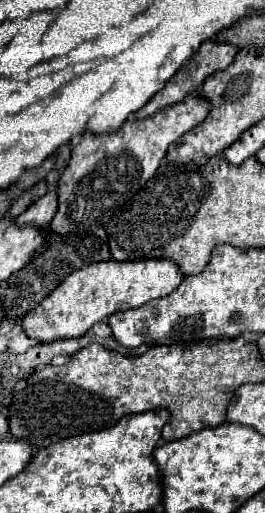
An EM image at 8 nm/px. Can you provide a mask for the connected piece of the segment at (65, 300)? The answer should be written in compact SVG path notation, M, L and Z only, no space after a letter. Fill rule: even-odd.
M141 260L141 262L97 262L87 268L71 272L39 306L23 318L23 332L29 338L55 342L61 338L79 338L95 322L105 322L111 314L143 306L155 298L169 296L183 276L175 262L169 260Z

